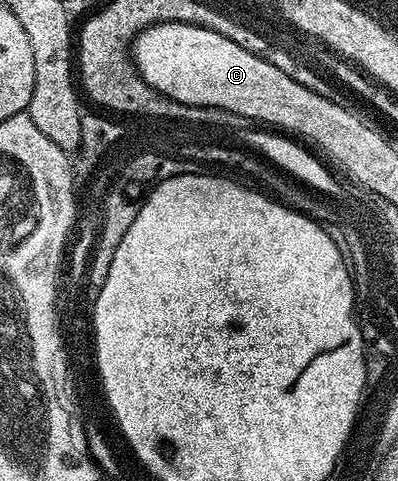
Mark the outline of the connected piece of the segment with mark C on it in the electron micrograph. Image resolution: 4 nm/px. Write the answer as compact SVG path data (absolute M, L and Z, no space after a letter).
M155 24L136 36L131 55L143 81L170 100L193 107L223 108L235 115L243 115L250 122L260 120L260 125L293 134L293 108L295 98L301 94L301 82L289 78L289 74L277 70L277 66L265 62L257 54L237 46L237 42L213 30L198 28L196 24Z

